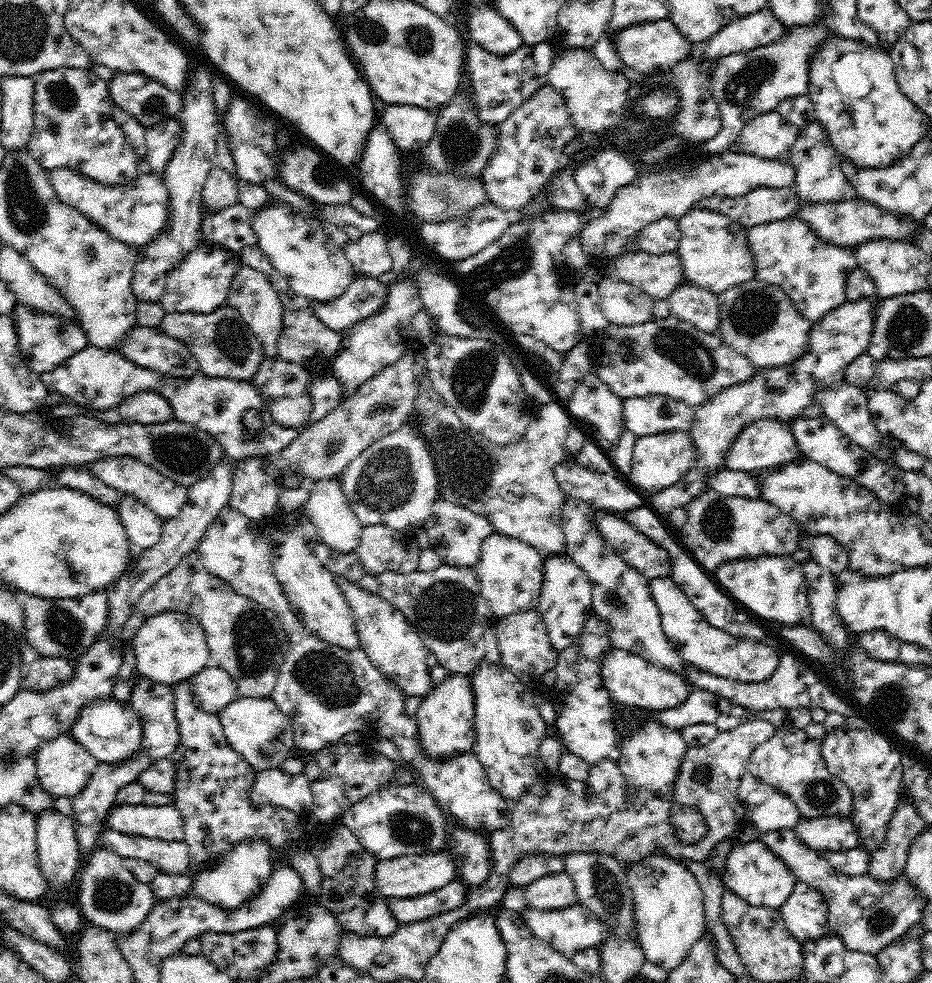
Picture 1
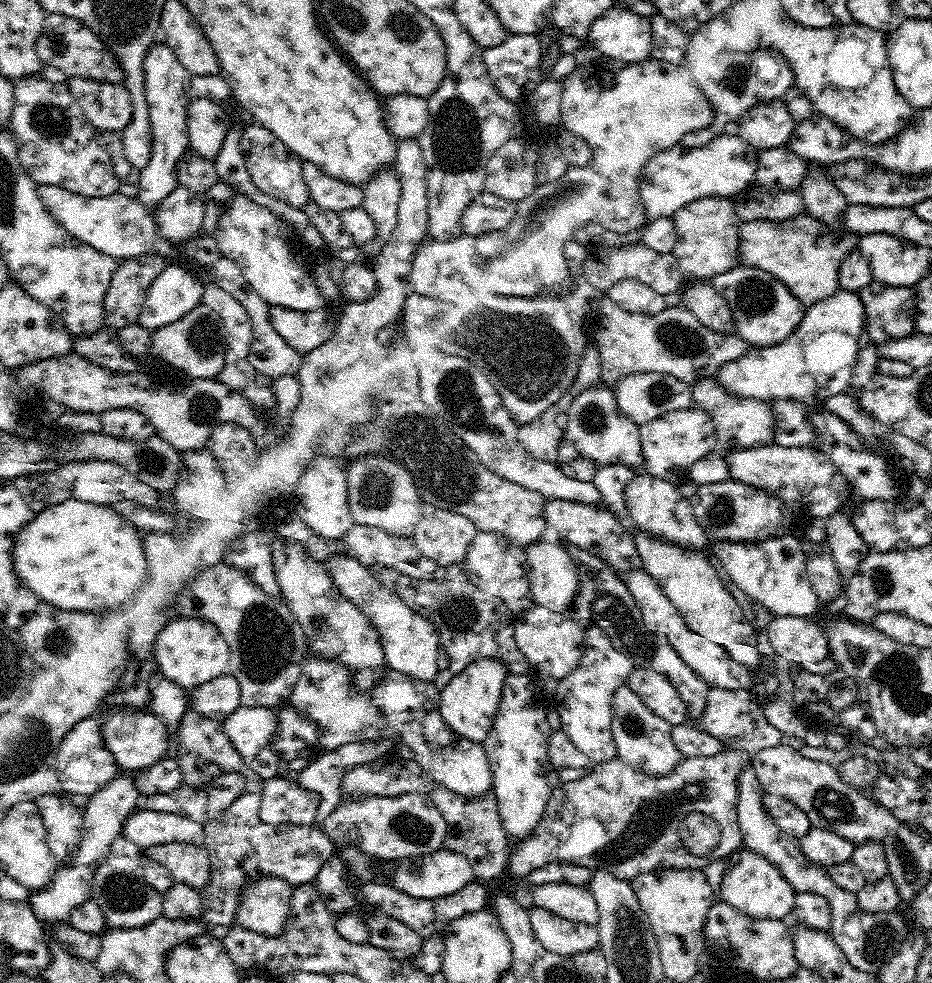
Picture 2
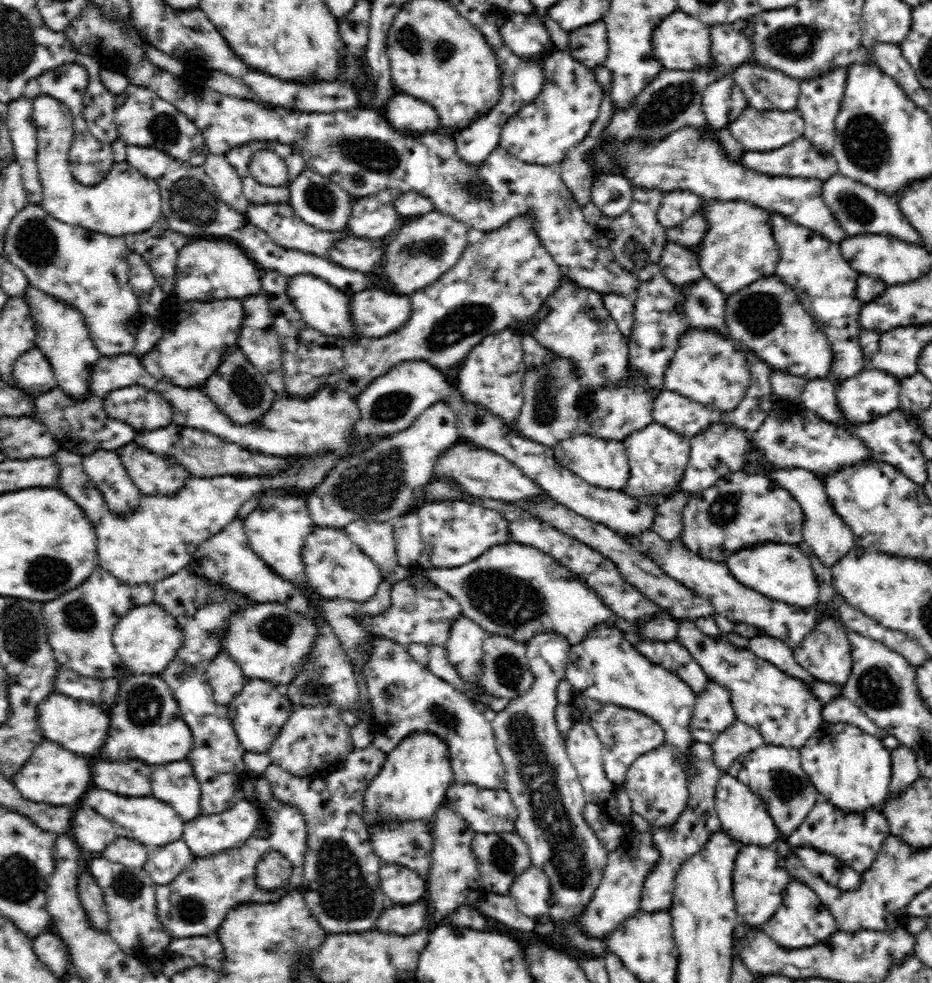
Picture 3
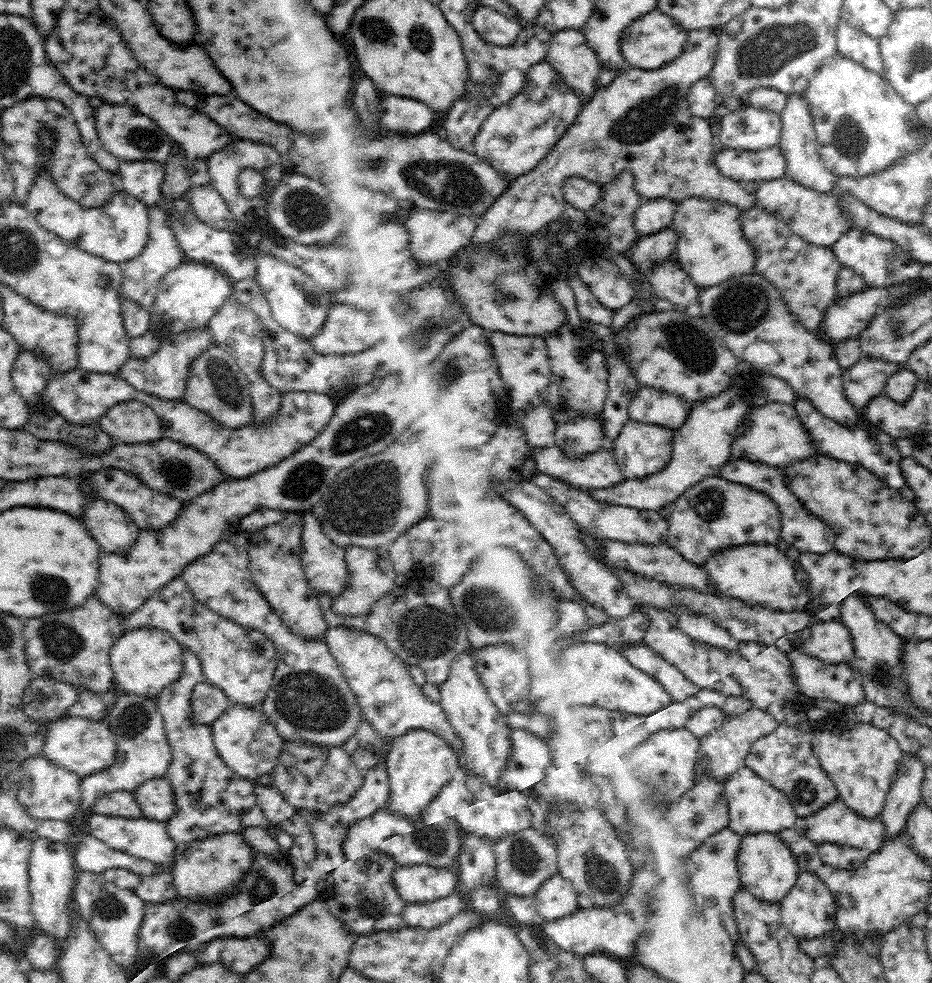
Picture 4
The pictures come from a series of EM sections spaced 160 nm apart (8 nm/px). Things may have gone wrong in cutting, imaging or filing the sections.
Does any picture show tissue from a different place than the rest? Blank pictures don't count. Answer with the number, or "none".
none

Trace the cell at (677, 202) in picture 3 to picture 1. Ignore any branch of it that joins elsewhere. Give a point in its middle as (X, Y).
(662, 238)

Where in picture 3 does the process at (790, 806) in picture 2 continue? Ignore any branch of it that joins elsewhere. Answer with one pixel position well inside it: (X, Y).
(744, 817)

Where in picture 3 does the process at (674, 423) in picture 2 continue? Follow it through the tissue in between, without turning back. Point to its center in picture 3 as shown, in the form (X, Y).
(658, 456)

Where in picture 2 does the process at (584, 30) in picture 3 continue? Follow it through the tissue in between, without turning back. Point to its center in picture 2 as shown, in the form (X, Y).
(629, 119)

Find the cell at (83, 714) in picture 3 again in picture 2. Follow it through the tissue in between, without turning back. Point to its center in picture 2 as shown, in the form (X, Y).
(137, 740)

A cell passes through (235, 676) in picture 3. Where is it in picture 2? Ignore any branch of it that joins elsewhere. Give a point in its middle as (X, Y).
(221, 699)

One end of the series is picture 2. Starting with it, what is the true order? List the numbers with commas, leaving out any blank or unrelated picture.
2, 1, 4, 3

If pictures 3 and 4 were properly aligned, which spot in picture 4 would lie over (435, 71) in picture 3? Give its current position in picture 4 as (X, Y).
(417, 70)

